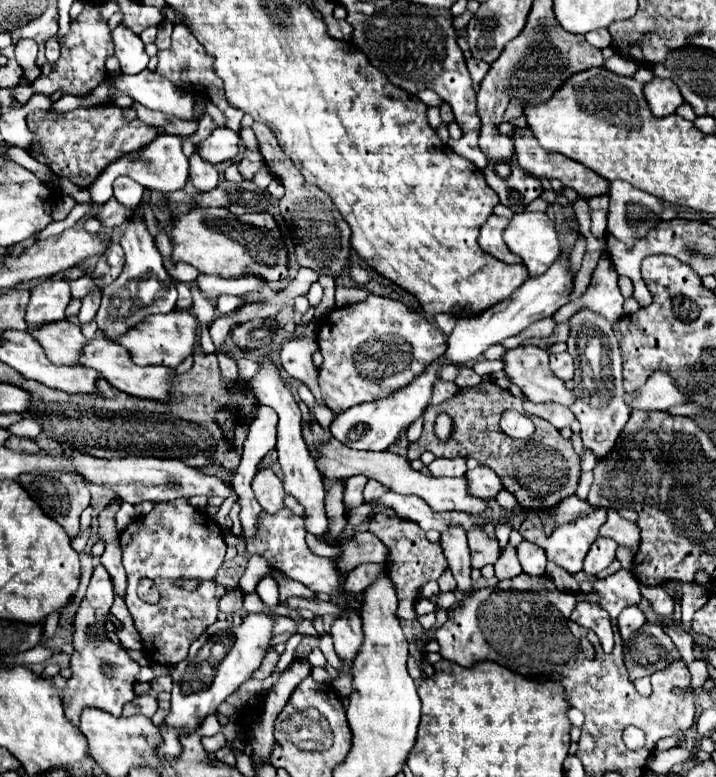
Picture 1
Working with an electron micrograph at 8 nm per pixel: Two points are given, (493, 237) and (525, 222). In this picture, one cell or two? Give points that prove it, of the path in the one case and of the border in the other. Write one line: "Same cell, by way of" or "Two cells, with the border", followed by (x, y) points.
Two cells, with the border (510, 220), (509, 225), (505, 228), (503, 240), (509, 247), (509, 250), (523, 260), (523, 264)

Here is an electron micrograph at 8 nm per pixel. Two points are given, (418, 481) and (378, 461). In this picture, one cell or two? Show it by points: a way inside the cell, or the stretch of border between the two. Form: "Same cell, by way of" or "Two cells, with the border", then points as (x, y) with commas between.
Same cell, by way of (398, 472)

